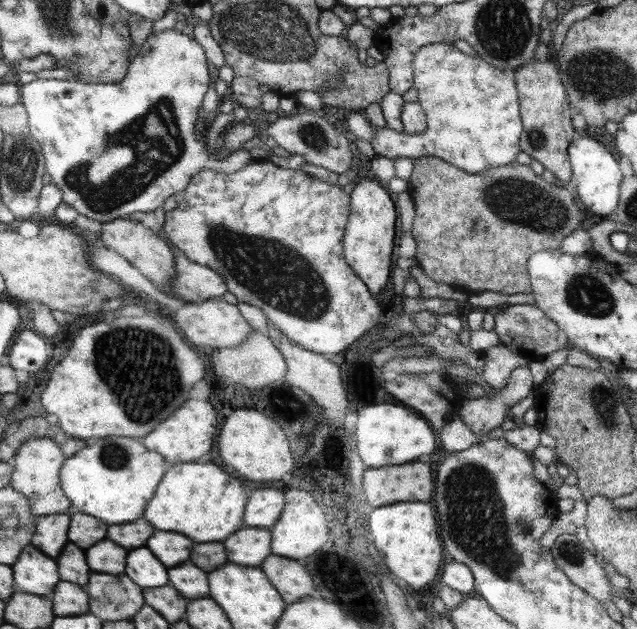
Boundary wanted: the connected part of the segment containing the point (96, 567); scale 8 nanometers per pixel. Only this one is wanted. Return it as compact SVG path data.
M99 541L95 547L87 549L87 563L91 563L91 571L119 575L125 569L127 551L111 541Z

